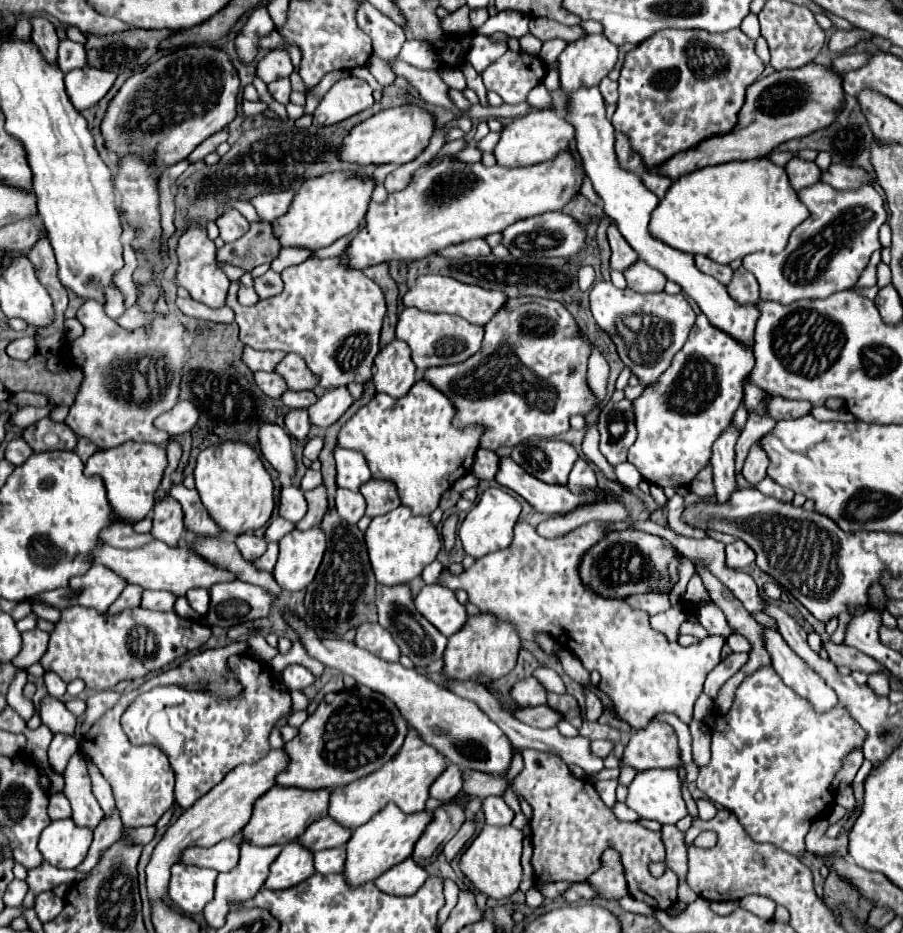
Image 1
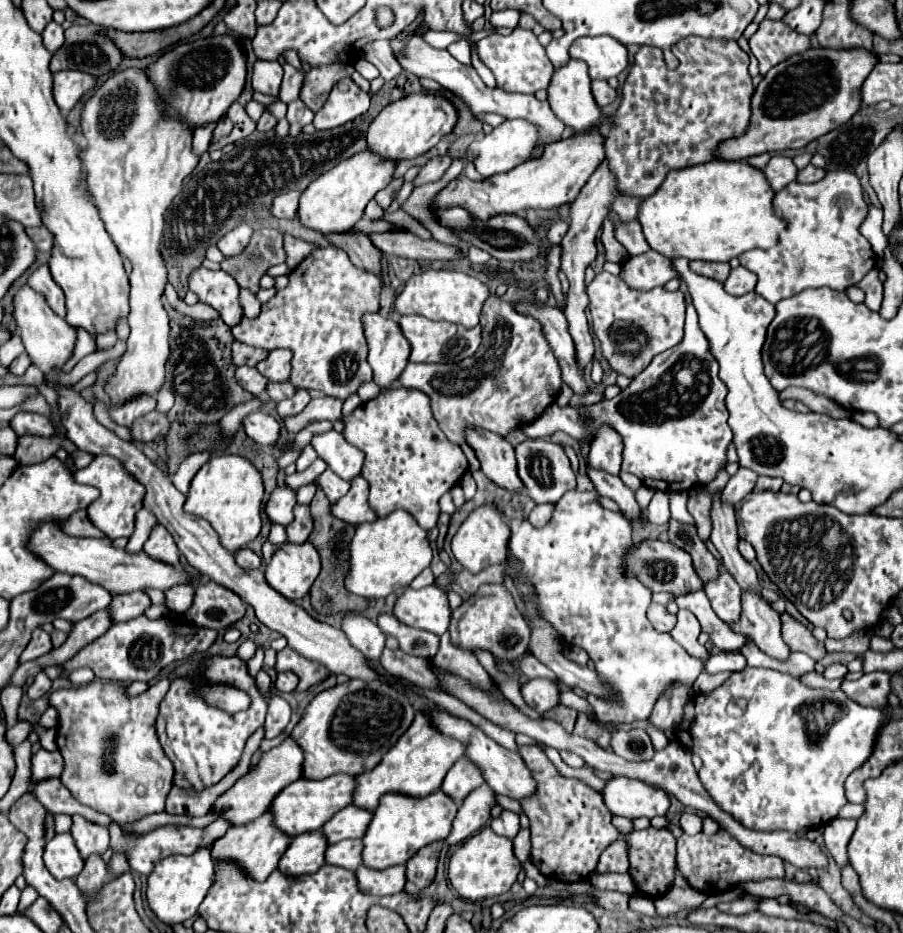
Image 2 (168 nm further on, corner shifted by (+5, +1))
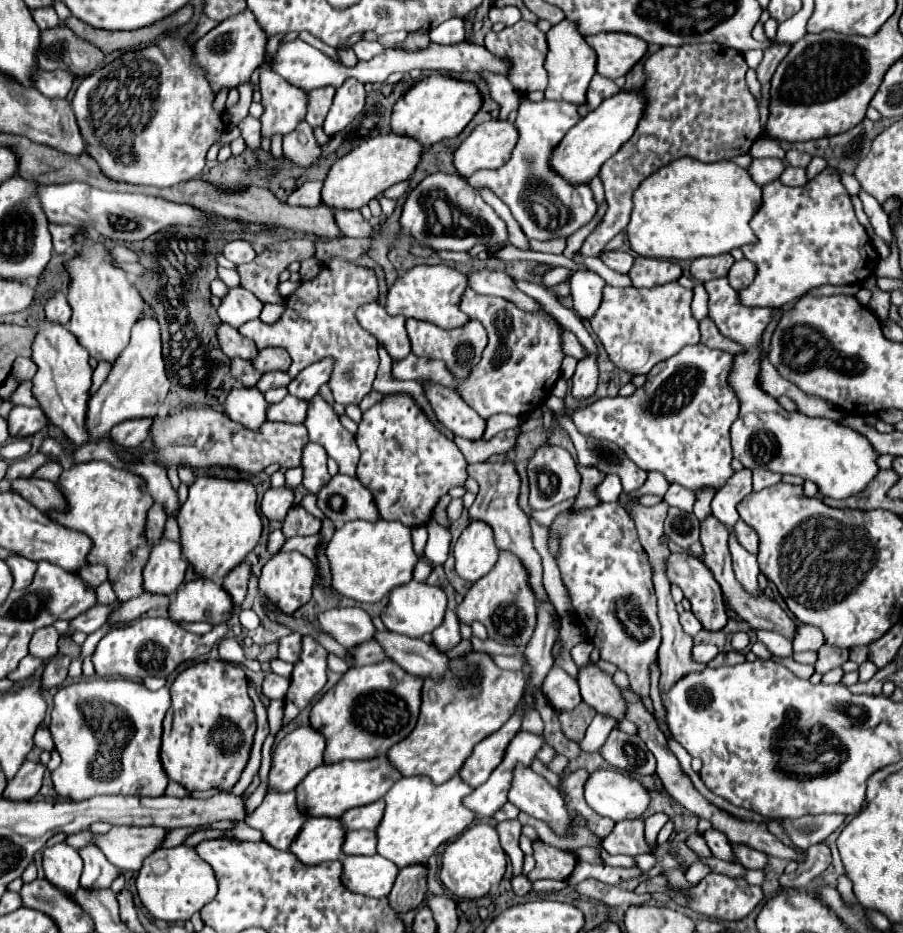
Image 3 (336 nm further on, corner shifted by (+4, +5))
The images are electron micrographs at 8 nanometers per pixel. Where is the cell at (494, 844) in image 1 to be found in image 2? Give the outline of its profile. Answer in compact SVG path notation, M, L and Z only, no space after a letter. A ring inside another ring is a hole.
M489 827L481 829L477 835L467 839L457 851L451 855L447 877L453 889L467 899L485 899L503 895L511 889L511 885L517 881L517 875L521 871L521 863L513 853L513 841L505 839L497 833L493 833Z

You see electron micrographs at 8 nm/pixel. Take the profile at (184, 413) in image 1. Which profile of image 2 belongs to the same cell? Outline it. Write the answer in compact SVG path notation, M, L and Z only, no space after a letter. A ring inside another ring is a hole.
M151 411L143 417L139 417L133 427L131 427L131 433L135 437L135 441L139 443L149 443L153 439L157 439L159 435L167 433L171 427L169 423L169 417L165 413L159 413L159 411Z

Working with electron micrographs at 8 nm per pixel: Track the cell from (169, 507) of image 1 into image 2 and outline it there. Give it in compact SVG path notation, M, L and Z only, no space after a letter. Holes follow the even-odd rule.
M161 523L153 525L151 535L143 545L143 551L147 555L155 557L155 559L165 561L165 563L179 565L179 549L177 549L177 545L173 541L173 535Z

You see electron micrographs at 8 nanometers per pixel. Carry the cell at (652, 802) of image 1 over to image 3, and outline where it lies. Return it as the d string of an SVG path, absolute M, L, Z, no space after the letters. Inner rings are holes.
M616 769L594 771L586 781L586 803L612 821L638 819L648 809L648 789L634 777Z

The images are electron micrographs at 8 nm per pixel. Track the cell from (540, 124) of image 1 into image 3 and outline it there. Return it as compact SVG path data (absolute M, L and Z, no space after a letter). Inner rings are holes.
M510 121L482 123L454 151L454 167L462 177L480 169L498 169L510 159L516 139L518 131Z

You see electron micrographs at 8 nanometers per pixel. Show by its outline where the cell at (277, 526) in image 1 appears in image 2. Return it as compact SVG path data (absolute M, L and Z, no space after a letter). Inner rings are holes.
M273 523L267 539L269 539L271 543L275 543L275 545L281 545L281 543L285 543L285 541L287 541L287 537L285 537L285 527L283 527L283 525L277 525L277 523Z

